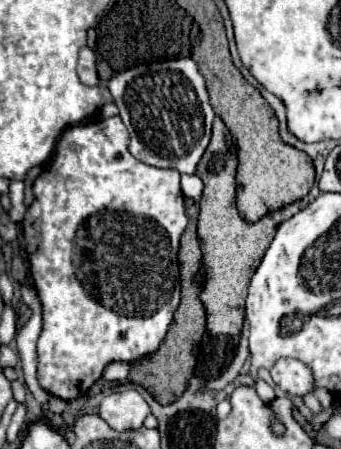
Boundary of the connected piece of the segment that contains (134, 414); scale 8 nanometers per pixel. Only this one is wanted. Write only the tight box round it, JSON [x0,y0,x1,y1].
[100,389,150,431]

